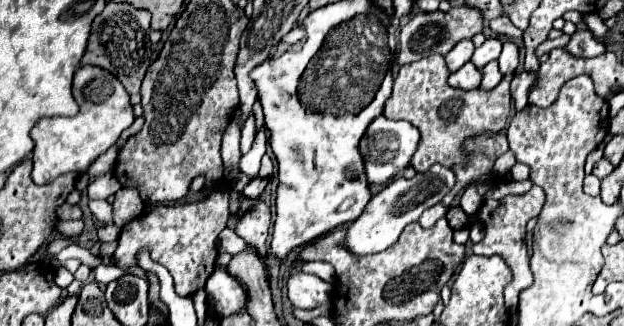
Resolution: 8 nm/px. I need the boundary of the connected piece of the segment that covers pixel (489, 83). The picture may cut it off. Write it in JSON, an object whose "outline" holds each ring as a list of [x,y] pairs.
{"outline":[[[493,60],[493,62],[489,62],[489,64],[481,70],[481,74],[483,74],[481,88],[485,88],[485,90],[495,88],[495,86],[501,82],[501,78],[503,78],[503,74],[499,72],[499,66],[497,66],[497,62],[495,62],[495,60]]]}

